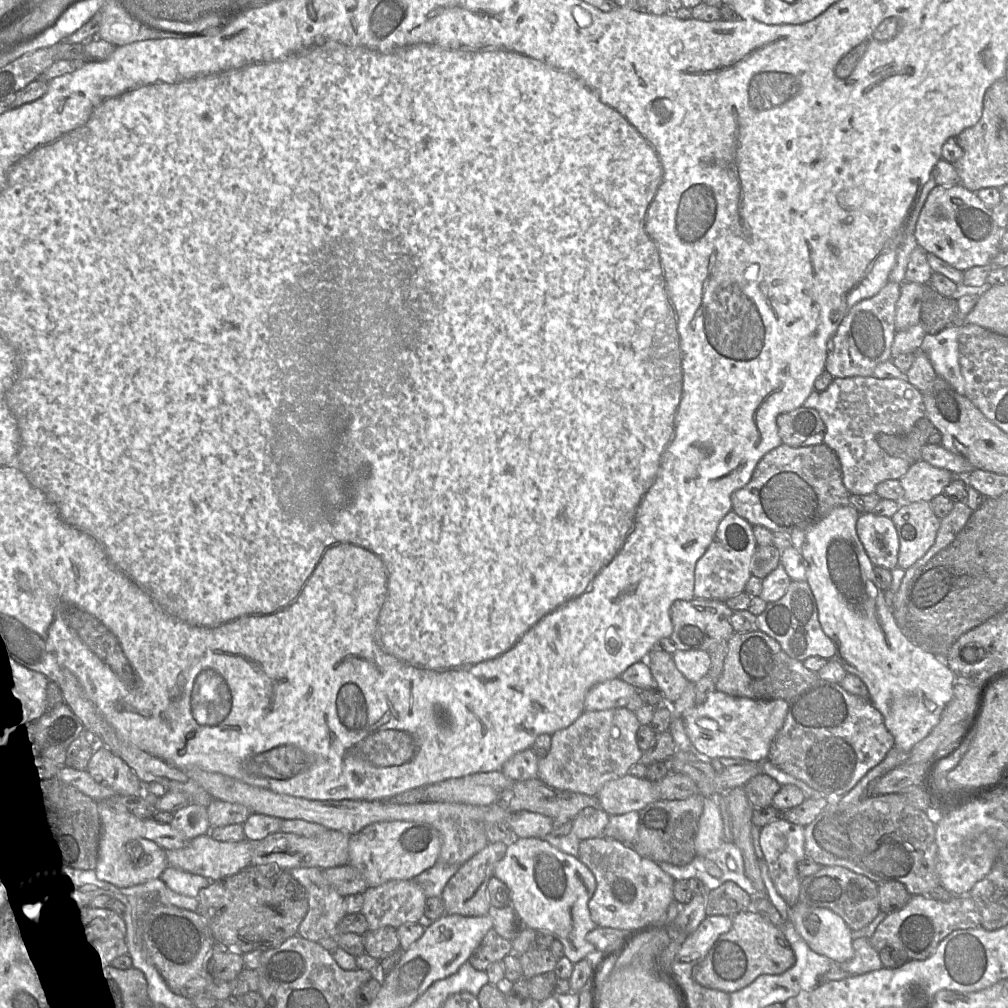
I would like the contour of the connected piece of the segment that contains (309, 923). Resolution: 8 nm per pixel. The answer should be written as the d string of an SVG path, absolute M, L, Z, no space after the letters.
M297 867L289 870L305 888L308 910L299 925L298 935L318 942L337 933L337 926L346 912L345 897L326 880L323 870Z

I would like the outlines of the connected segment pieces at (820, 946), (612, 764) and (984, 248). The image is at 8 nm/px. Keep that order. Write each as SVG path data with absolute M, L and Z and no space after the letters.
M797 902L789 907L789 920L812 951L836 963L854 956L852 930L827 908Z
M626 707L585 711L570 726L551 735L549 753L539 758L537 778L560 790L597 795L605 783L629 774L631 766L639 762L643 754L636 739L640 725L635 713Z
M961 184L936 185L928 194L915 226L918 246L956 269L965 271L991 263L1000 247L1003 229L994 220L992 209Z

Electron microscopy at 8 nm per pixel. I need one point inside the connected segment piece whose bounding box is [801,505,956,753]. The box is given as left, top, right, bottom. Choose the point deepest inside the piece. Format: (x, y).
(910, 687)

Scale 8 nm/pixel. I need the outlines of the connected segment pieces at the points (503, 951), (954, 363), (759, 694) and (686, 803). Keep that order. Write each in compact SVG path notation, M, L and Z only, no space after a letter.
M491 929L471 954L468 962L476 970L486 971L491 964L502 961L512 952L512 942L502 938L494 929Z
M951 325L937 334L926 334L918 351L927 355L937 376L965 396L965 380L959 364L960 327L961 325Z
M756 630L734 633L728 640L723 672L715 687L717 691L731 696L755 700L783 699L789 702L819 679L817 672L788 656L775 639Z
M696 794L683 800L660 799L641 809L637 840L633 843L633 849L656 863L666 862L675 866L689 864L696 856L695 838L705 798Z

